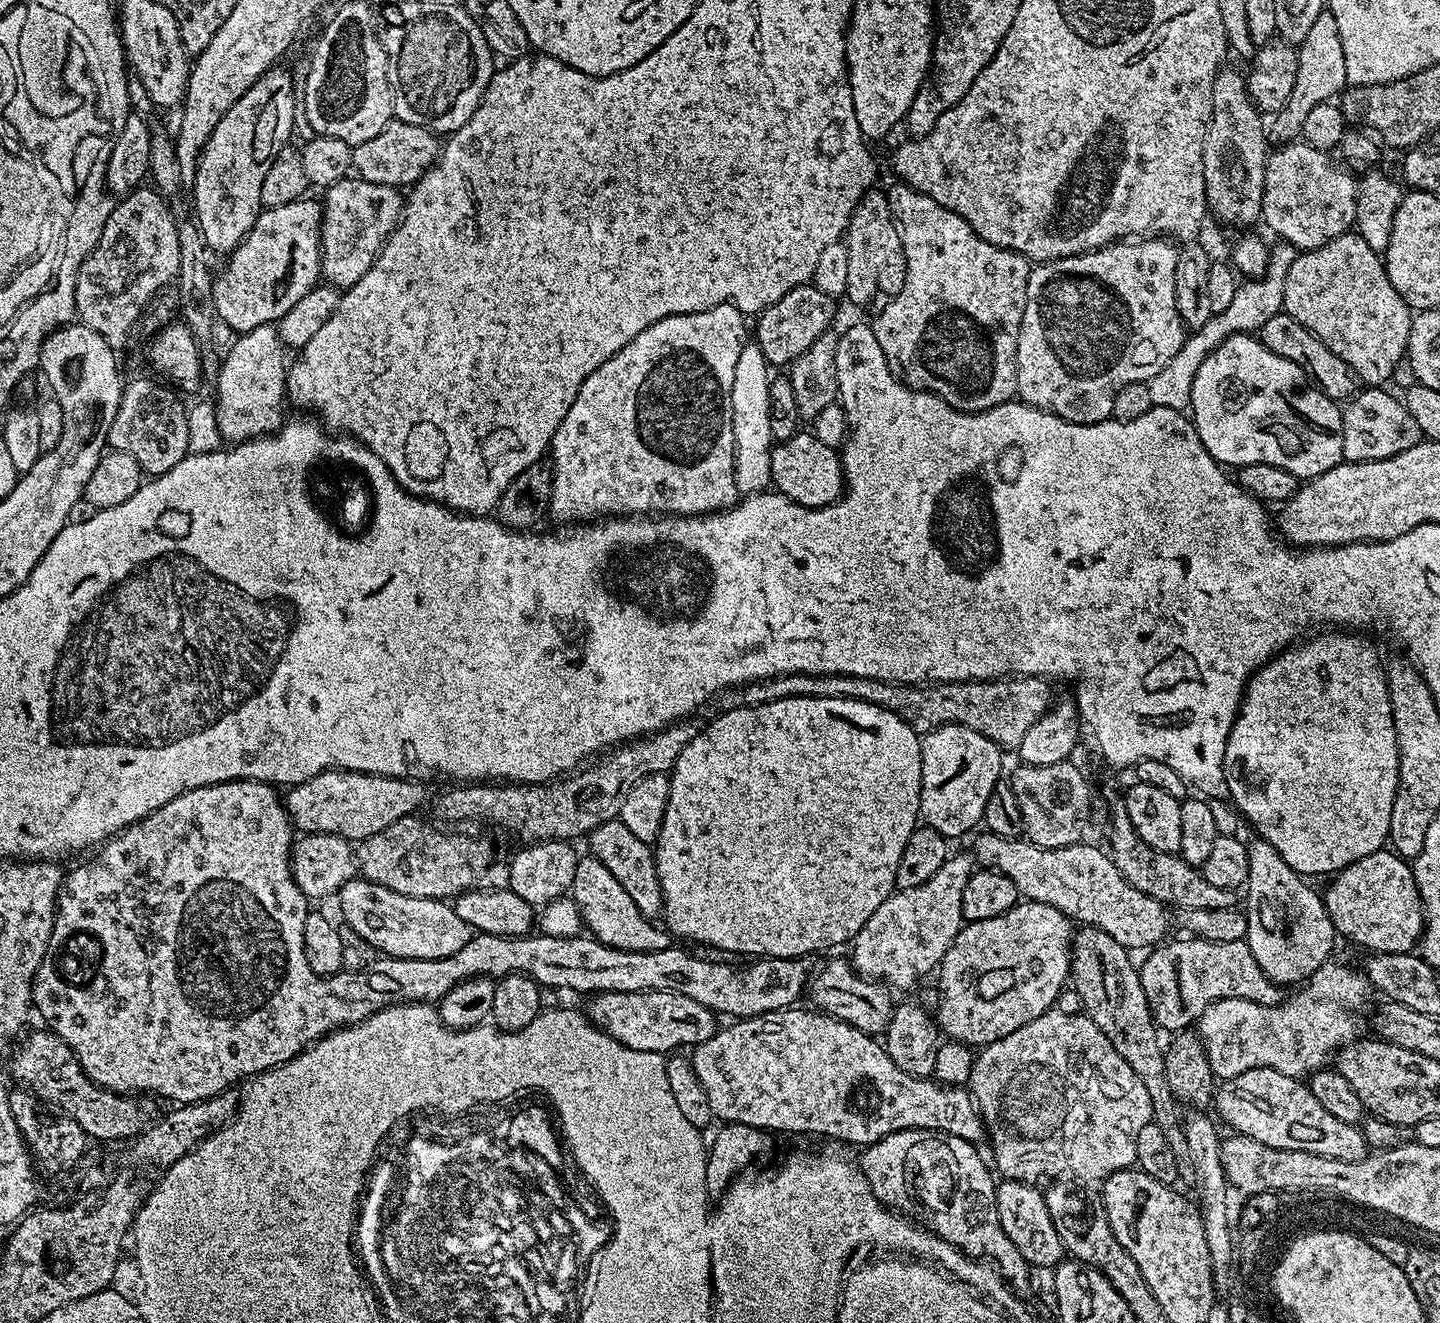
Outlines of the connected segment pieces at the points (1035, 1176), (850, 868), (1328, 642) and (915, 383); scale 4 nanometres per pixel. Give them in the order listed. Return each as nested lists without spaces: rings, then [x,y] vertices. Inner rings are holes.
[[[1056,1007],[1034,1018],[1034,1022],[1026,1022],[1014,1034],[983,1045],[975,1053],[966,1087],[980,1111],[987,1143],[992,1143],[995,1171],[1003,1179],[1023,1184],[1040,1186],[1065,1178],[1103,1182],[1110,1174],[1135,1165],[1138,1130],[1153,1123],[1146,1086],[1126,1066],[1126,1058],[1110,1046],[1110,1038],[1094,1026],[1090,1017],[1062,1014]]]
[[[791,696],[782,698],[778,702],[766,702],[765,704],[750,704],[747,708],[730,708],[721,711],[720,716],[713,718],[709,724],[705,723],[695,738],[687,744],[678,754],[678,762],[673,766],[669,775],[670,798],[666,802],[666,814],[662,818],[660,833],[654,841],[654,855],[656,869],[658,870],[658,882],[664,899],[664,911],[662,920],[665,920],[667,931],[673,937],[681,936],[684,940],[693,940],[696,944],[705,944],[708,948],[717,948],[720,952],[737,952],[747,958],[771,958],[774,960],[794,960],[808,958],[811,952],[824,952],[827,948],[836,948],[839,944],[847,945],[856,939],[856,935],[866,926],[870,914],[886,902],[886,898],[892,895],[896,888],[896,875],[898,874],[898,861],[902,859],[902,850],[906,850],[906,838],[910,838],[912,831],[918,827],[920,820],[920,787],[922,786],[922,754],[920,753],[921,737],[902,718],[898,718],[890,710],[886,710],[877,704],[862,702],[854,698],[814,698],[813,696]]]
[[[1348,630],[1329,632],[1332,632],[1329,636],[1320,636],[1317,640],[1305,639],[1303,642],[1293,643],[1249,676],[1248,684],[1244,687],[1244,698],[1240,701],[1240,711],[1237,712],[1236,721],[1228,735],[1224,755],[1224,782],[1227,794],[1232,795],[1231,803],[1238,812],[1240,807],[1241,814],[1256,827],[1254,832],[1257,837],[1270,842],[1295,872],[1308,878],[1327,877],[1341,872],[1346,866],[1385,847],[1390,830],[1390,810],[1394,810],[1394,794],[1398,786],[1398,742],[1394,734],[1385,665],[1380,665],[1375,650],[1360,634],[1353,634]]]
[[[896,182],[892,189],[887,189],[886,195],[890,202],[890,210],[896,219],[896,229],[902,238],[902,250],[906,258],[906,282],[902,290],[894,299],[888,301],[879,309],[876,321],[871,321],[870,326],[874,330],[874,338],[878,346],[886,354],[888,367],[904,381],[910,388],[917,392],[933,392],[938,398],[942,398],[951,407],[960,412],[985,412],[999,404],[1007,404],[1016,396],[1016,347],[1018,346],[1018,334],[1022,314],[1026,310],[1026,286],[1030,261],[1021,252],[1012,252],[1009,248],[999,248],[974,234],[974,230],[962,217],[954,214],[954,210],[946,210],[946,206],[938,206],[934,198],[914,190],[903,182]]]

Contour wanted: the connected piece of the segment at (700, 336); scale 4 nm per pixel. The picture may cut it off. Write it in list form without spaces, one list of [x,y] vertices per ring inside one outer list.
[[[721,306],[691,312],[689,316],[667,316],[654,326],[646,326],[638,338],[634,338],[616,356],[611,356],[602,366],[598,366],[596,374],[582,382],[582,390],[578,390],[578,398],[574,398],[574,406],[562,418],[562,426],[552,439],[550,449],[550,467],[552,469],[552,501],[550,516],[556,520],[576,520],[572,522],[592,522],[597,518],[627,518],[645,514],[663,514],[666,516],[706,516],[709,512],[722,512],[730,502],[737,499],[735,486],[735,442],[734,430],[729,427],[729,388],[734,383],[734,368],[738,356],[746,343],[744,337],[745,313],[734,306]]]

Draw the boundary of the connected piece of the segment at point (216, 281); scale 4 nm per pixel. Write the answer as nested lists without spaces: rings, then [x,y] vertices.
[[[301,198],[294,202],[286,202],[286,206],[264,208],[256,217],[254,226],[244,235],[244,240],[227,257],[228,265],[216,272],[212,281],[212,311],[215,319],[220,320],[228,328],[233,328],[233,333],[241,334],[254,330],[263,324],[275,325],[312,288],[317,287],[321,279],[320,271],[320,217],[322,208],[309,198]]]

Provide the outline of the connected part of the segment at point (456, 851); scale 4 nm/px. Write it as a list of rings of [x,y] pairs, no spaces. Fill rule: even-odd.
[[[413,814],[402,818],[386,826],[386,830],[359,841],[357,848],[360,849],[354,852],[355,863],[356,860],[360,863],[359,875],[398,894],[427,900],[447,901],[469,891],[482,870],[494,861],[491,842],[460,832],[464,830],[445,830],[418,817]]]

